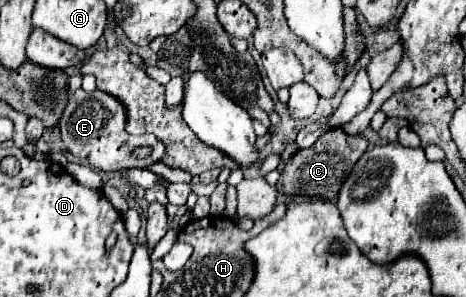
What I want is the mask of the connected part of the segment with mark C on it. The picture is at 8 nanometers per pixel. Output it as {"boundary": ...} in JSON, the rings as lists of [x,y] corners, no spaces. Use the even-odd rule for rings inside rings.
{"boundary":[[[342,130],[326,132],[316,140],[312,148],[298,150],[292,156],[292,160],[284,166],[284,172],[276,188],[280,194],[304,194],[304,196],[314,196],[324,200],[336,200],[340,184],[346,180],[352,166],[366,152],[366,148],[368,148],[368,140],[362,136],[350,136],[344,134]]]}

